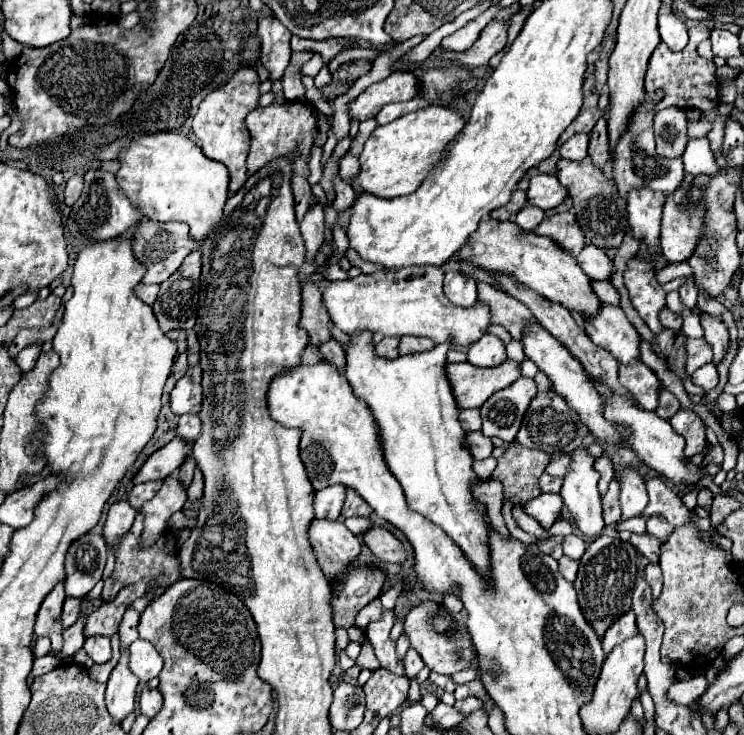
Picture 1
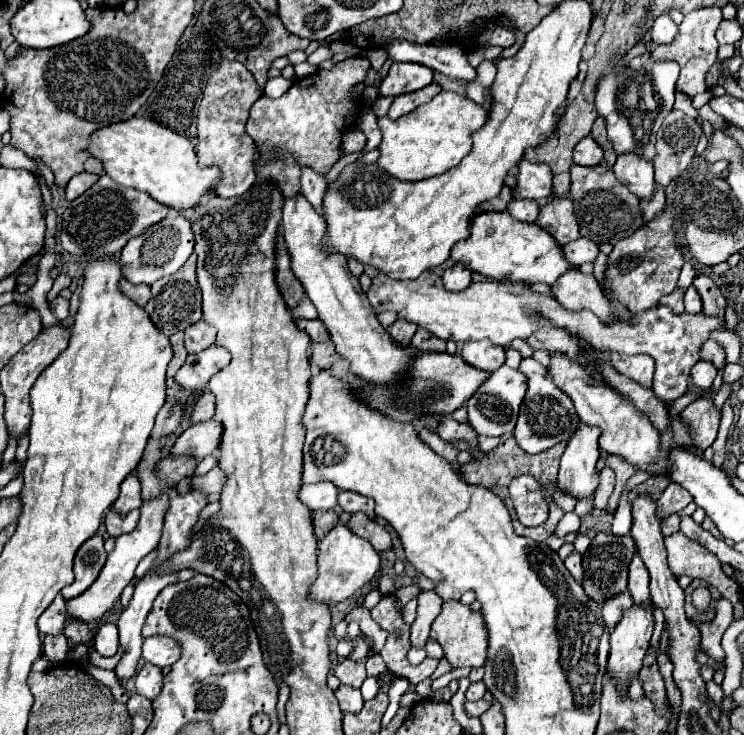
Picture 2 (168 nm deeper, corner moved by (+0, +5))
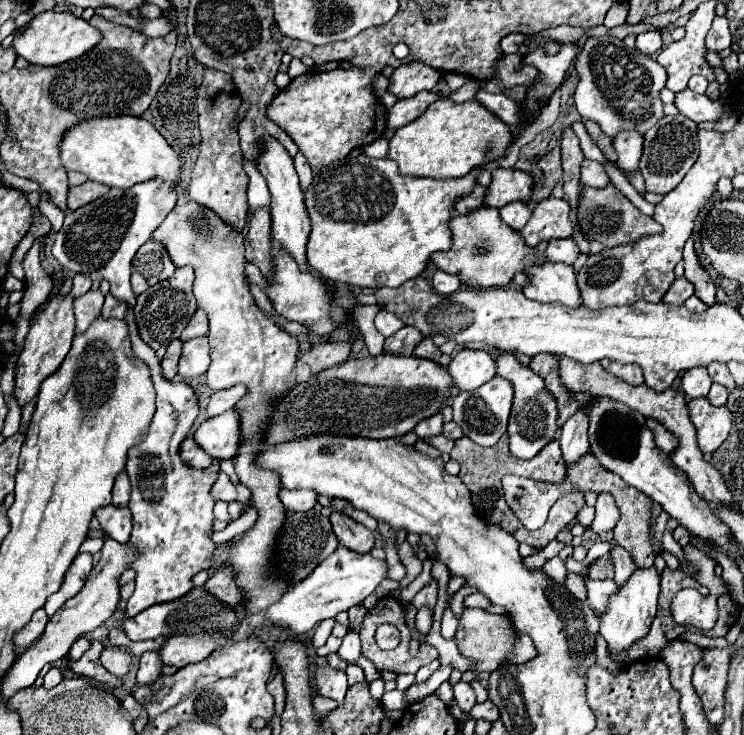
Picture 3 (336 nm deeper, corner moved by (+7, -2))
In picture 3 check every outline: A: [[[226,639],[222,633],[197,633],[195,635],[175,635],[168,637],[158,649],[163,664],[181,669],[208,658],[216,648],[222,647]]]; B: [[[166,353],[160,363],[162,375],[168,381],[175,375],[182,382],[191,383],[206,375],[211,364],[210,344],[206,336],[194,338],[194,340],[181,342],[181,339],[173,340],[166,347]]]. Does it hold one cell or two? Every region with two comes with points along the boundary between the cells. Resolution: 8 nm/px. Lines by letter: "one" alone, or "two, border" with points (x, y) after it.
A: one
B: two, border (182, 343), (177, 364), (177, 374)

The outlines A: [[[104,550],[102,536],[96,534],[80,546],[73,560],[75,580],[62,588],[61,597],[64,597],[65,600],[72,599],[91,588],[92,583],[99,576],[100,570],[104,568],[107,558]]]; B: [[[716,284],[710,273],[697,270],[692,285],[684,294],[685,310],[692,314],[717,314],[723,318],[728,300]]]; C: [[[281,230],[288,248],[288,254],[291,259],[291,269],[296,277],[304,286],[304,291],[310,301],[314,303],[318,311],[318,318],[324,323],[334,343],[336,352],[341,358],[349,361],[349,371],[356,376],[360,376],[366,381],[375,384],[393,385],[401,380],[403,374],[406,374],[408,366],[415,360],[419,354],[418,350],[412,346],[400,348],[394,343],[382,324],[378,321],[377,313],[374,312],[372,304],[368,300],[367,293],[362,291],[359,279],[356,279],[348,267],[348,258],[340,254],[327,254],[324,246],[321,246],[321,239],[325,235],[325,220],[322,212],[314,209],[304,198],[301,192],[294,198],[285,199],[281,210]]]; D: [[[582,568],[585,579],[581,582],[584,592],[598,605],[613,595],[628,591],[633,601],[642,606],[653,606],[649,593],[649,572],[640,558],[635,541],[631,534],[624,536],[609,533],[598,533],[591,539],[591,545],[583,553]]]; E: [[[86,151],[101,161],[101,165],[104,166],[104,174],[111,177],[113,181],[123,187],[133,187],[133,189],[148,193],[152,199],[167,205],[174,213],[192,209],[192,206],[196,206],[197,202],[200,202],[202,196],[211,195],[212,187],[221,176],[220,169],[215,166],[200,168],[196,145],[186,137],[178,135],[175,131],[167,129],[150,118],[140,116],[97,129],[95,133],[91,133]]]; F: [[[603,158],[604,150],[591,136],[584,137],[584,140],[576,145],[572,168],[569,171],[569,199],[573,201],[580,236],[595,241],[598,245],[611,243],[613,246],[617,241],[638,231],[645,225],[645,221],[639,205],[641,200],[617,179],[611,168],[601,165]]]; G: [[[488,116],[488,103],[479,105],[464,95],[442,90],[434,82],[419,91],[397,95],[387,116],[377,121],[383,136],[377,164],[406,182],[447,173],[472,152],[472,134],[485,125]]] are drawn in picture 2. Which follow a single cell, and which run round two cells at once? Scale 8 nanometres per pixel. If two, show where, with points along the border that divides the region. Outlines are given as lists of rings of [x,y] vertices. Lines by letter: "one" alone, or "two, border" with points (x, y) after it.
A: one
B: two, border (693, 284), (702, 301), (703, 311)
C: one
D: two, border (636, 551), (627, 566), (627, 589)
E: one
F: two, border (573, 164), (580, 164), (584, 167), (600, 165)
G: two, border (441, 90), (427, 102), (394, 120), (386, 116)

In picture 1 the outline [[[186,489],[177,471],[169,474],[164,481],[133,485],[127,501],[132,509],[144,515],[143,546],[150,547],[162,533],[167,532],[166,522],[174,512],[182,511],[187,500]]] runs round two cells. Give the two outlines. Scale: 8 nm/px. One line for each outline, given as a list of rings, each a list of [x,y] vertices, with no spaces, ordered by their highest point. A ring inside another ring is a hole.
[[[174,471],[164,478],[162,487],[154,498],[142,506],[140,513],[144,515],[145,524],[142,534],[143,546],[150,547],[151,543],[158,540],[162,533],[167,532],[166,522],[174,512],[182,511],[182,506],[187,500],[186,489],[177,471]]]
[[[151,481],[133,485],[127,497],[127,501],[129,505],[132,506],[132,509],[136,509],[137,512],[140,512],[142,506],[148,502],[148,500],[152,500],[154,495],[159,492],[162,483],[163,481]]]

